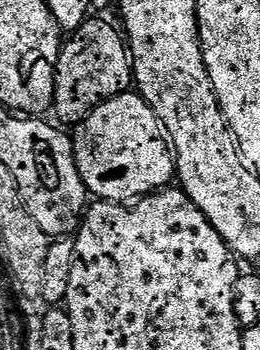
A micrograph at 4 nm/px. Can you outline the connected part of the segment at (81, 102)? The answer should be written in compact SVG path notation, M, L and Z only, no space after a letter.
M90 17L69 37L59 48L52 111L56 113L55 120L59 124L76 127L109 97L127 92L134 78L125 38L112 24Z

